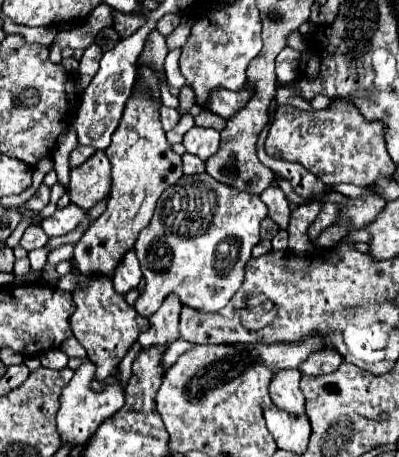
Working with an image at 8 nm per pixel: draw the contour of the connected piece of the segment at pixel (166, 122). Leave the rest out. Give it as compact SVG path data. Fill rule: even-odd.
M160 107L160 119L162 119L162 127L164 127L164 131L170 131L176 123L178 123L178 119L180 119L180 115L178 115L178 111L176 109L168 109L168 107Z

